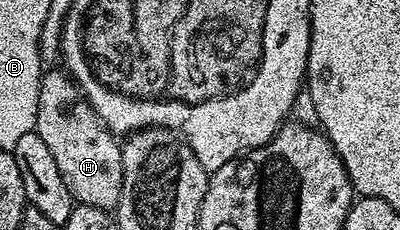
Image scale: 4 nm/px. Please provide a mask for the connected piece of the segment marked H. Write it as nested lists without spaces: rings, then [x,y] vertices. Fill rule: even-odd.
[[[58,67],[50,73],[48,70],[41,78],[35,131],[51,150],[59,175],[63,175],[63,183],[67,183],[67,191],[71,191],[76,204],[116,210],[119,195],[123,195],[122,142],[95,115],[64,68]]]

